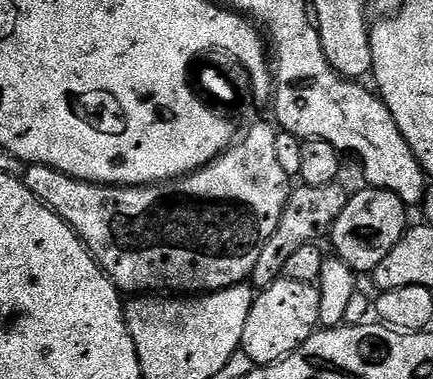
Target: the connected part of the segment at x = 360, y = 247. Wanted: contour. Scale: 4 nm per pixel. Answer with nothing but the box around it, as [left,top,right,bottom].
[331,187,407,275]

